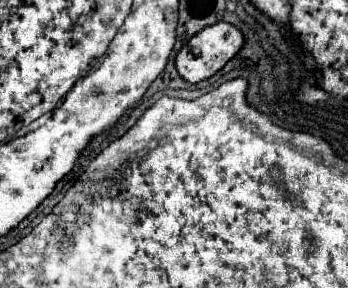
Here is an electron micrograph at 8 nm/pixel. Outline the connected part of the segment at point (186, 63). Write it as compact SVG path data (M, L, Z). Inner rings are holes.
M217 22L217 24L203 28L181 48L181 52L175 58L175 68L185 82L197 84L201 80L211 78L217 70L221 70L241 50L241 46L243 46L243 34L233 24Z

